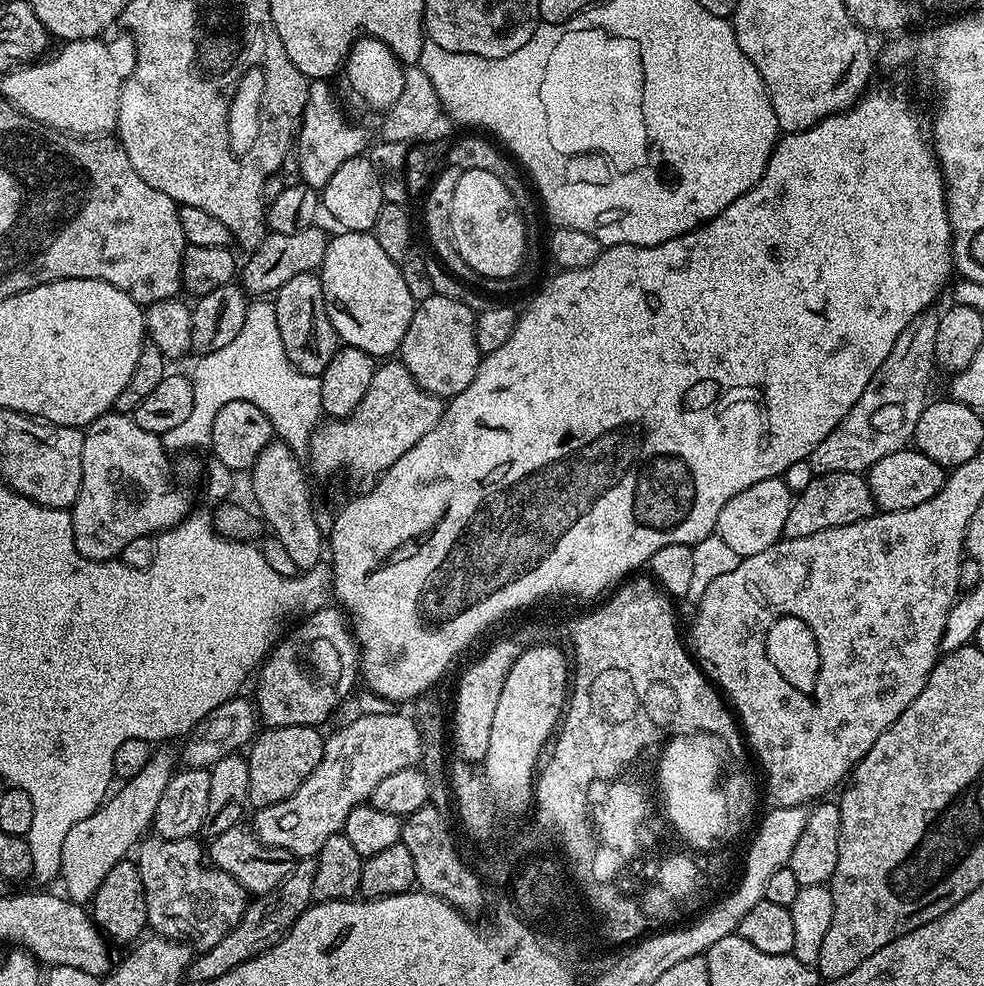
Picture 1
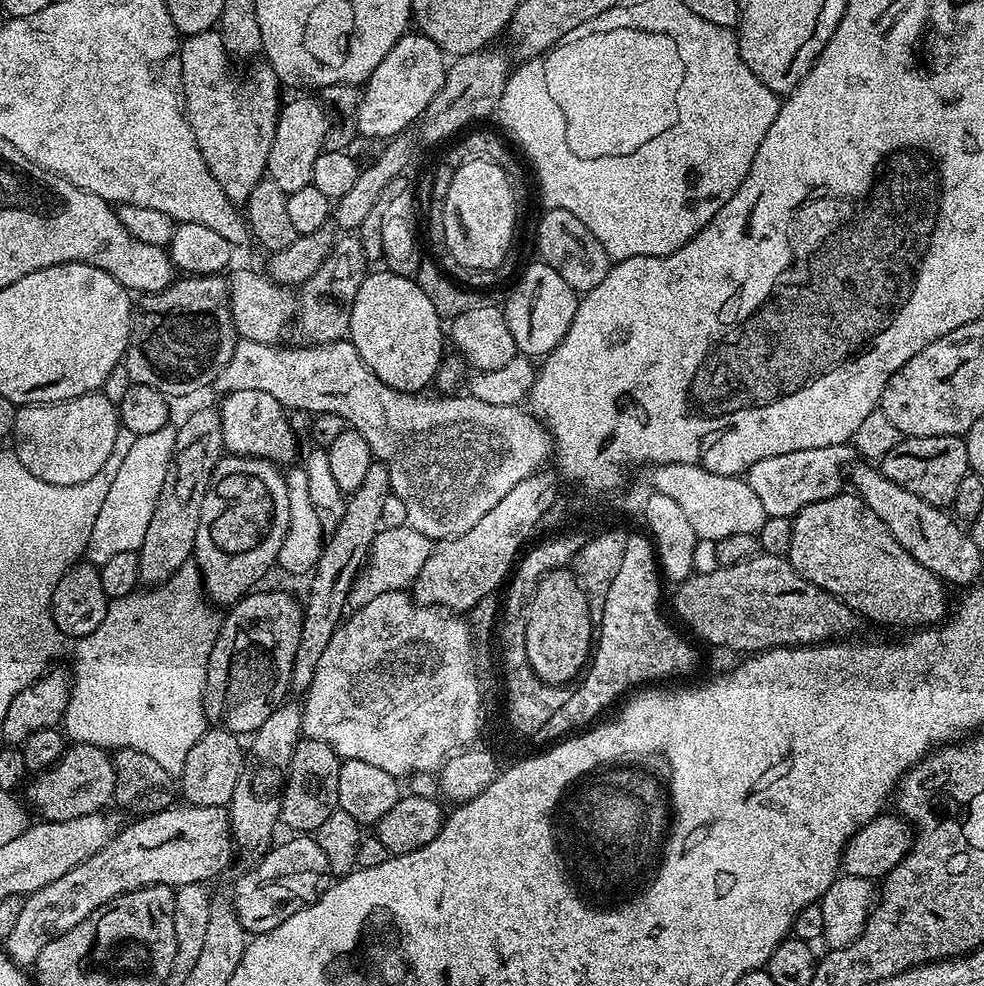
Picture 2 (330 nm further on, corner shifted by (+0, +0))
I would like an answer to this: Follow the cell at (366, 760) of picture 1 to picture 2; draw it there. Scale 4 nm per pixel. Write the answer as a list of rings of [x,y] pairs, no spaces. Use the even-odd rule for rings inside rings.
[[[169,806],[160,812],[150,812],[141,815],[133,824],[125,823],[116,836],[98,850],[86,862],[74,866],[62,878],[50,882],[50,886],[42,886],[42,890],[33,892],[30,896],[23,897],[24,905],[14,930],[10,930],[6,941],[8,957],[15,964],[21,966],[35,965],[38,954],[42,954],[42,946],[78,926],[98,906],[106,906],[114,898],[118,898],[127,892],[133,892],[139,888],[145,888],[151,884],[164,884],[173,890],[187,884],[204,884],[212,880],[232,860],[234,853],[234,841],[232,839],[232,826],[228,822],[228,814],[224,808],[218,806],[183,806],[176,808]]]

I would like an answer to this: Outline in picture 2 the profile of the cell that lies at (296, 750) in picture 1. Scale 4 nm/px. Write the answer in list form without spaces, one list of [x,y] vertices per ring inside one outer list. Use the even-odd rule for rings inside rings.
[[[302,738],[290,758],[288,775],[284,777],[284,794],[280,797],[283,827],[296,834],[312,834],[338,808],[338,770],[342,761],[326,742]]]

